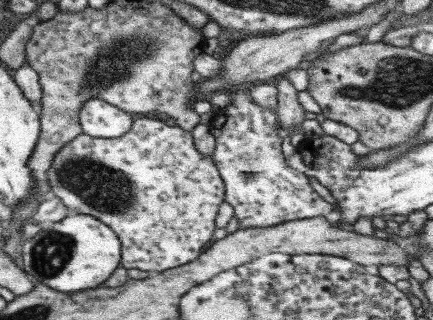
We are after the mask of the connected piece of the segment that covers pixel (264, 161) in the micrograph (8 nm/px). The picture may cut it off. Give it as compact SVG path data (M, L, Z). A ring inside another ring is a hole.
M251 85L229 89L231 102L220 108L209 124L216 140L212 160L224 184L224 202L233 207L239 229L265 229L291 220L330 217L333 206L313 190L307 176L287 165L283 157L282 138L277 133L281 128L277 108L255 103L249 89Z

